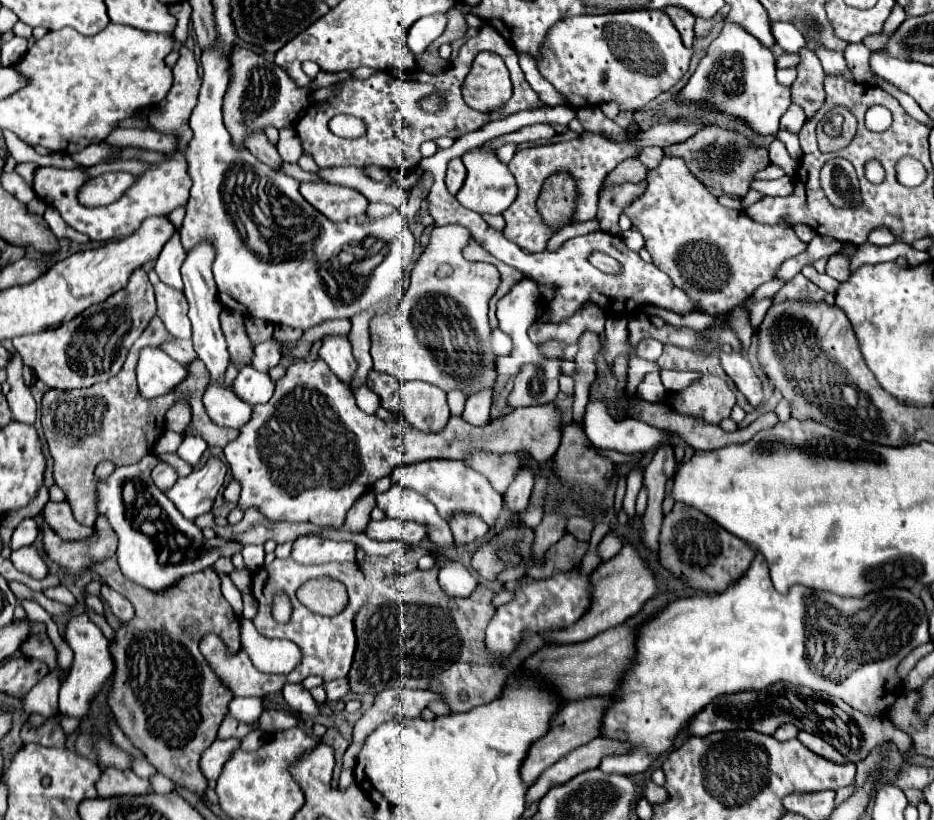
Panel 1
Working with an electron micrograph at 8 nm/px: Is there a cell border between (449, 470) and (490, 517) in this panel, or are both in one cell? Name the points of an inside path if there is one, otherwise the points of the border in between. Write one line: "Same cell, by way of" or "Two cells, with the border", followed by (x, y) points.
Same cell, by way of (467, 494)

